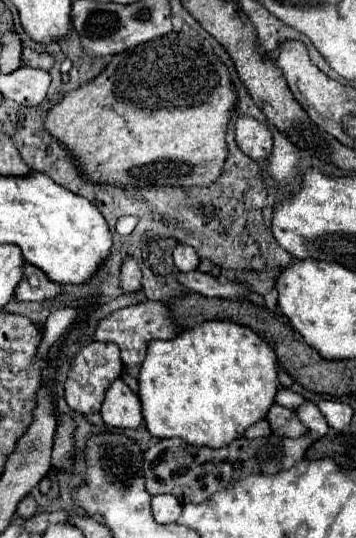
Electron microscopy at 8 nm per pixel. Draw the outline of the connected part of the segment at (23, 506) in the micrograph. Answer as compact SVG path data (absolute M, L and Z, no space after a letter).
M27 495L27 497L19 503L19 507L17 507L17 515L21 515L23 519L29 519L35 511L37 511L37 503L35 503L35 499L33 499L31 495Z

